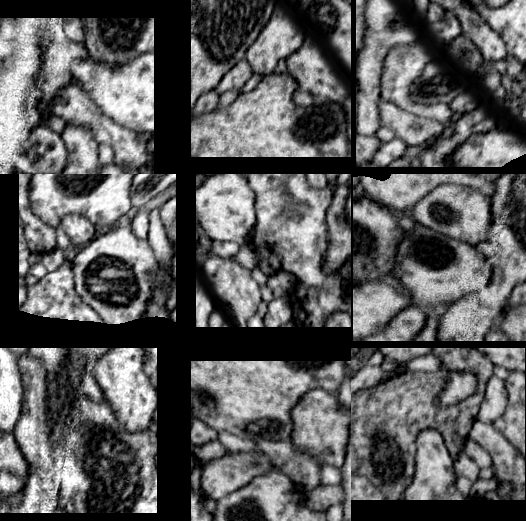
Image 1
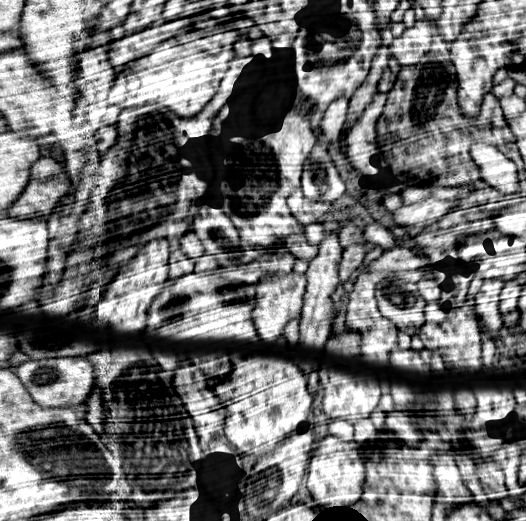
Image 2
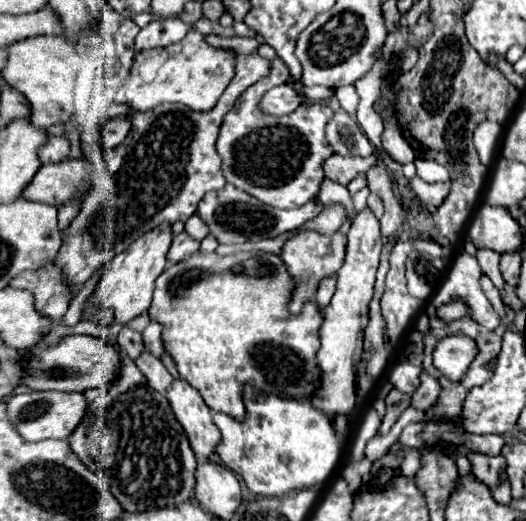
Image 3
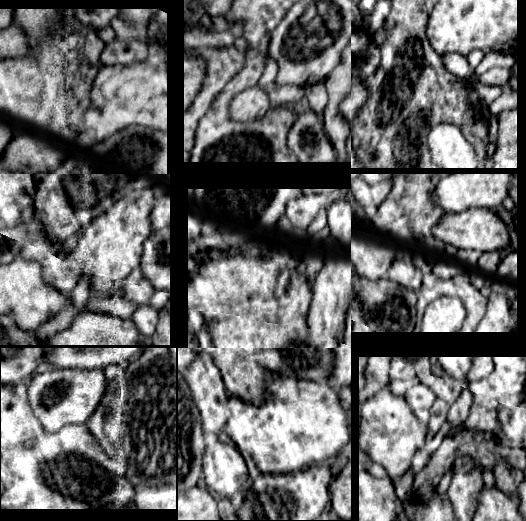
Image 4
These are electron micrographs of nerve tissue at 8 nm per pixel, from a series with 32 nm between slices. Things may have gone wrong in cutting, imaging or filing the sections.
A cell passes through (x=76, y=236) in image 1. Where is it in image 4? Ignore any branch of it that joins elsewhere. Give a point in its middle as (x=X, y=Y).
(x=252, y=104)

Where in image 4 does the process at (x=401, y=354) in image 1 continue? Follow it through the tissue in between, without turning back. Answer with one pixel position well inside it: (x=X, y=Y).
(x=374, y=194)

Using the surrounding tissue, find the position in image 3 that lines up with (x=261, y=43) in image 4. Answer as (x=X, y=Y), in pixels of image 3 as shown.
(x=284, y=47)

